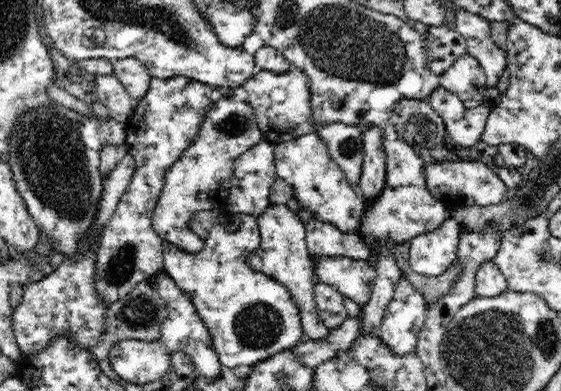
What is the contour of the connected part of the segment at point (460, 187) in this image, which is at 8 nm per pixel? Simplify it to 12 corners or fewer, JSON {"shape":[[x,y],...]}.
{"shape":[[487,160],[428,161],[428,191],[449,211],[511,193]]}

